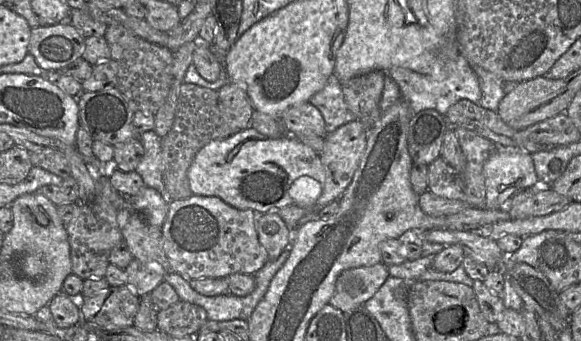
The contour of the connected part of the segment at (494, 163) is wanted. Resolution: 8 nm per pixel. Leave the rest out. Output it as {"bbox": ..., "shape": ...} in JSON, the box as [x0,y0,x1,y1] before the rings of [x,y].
{"bbox":[483,146,538,209],"shape":[[[498,146],[483,166],[486,196],[484,208],[505,209],[519,191],[538,186],[532,154],[516,147]]]}

